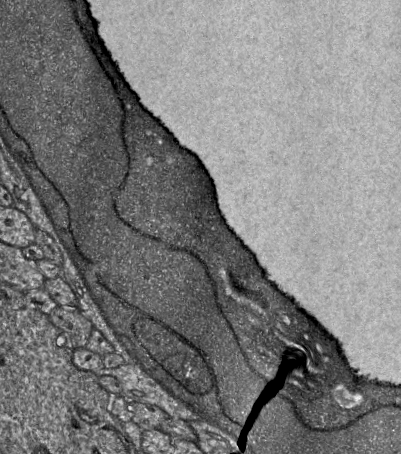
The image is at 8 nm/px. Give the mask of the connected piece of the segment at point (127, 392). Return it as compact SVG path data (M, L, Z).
M124 363L116 368L101 368L95 372L98 377L109 375L121 383L121 395L127 401L155 405L169 417L186 422L202 419L181 400L174 397L139 364Z

